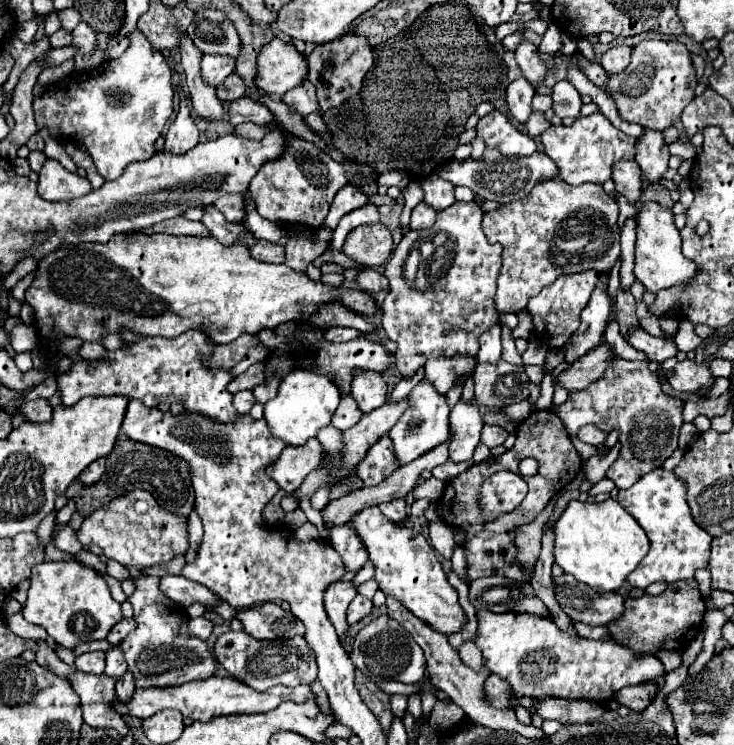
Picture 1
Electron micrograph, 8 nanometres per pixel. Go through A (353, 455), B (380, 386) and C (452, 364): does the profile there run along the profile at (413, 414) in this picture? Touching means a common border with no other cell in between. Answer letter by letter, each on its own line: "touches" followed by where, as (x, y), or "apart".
A: touches (399, 416)
B: apart
C: touches (434, 388)

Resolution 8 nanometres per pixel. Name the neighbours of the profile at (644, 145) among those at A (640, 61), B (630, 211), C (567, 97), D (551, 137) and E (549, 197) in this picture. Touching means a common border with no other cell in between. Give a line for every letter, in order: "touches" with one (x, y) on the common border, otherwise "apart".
A: touches (652, 129)
B: apart
C: apart
D: touches (634, 149)
E: apart

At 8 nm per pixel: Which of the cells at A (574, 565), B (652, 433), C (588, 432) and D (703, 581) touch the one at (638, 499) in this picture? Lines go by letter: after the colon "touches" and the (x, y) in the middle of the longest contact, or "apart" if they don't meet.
A: touches (643, 531)
B: touches (640, 477)
C: apart
D: touches (698, 569)

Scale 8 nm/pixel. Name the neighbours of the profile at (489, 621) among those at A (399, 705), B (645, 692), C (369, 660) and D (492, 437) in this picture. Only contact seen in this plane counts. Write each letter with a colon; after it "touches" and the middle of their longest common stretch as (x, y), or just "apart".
A: apart
B: touches (631, 685)
C: apart
D: apart

